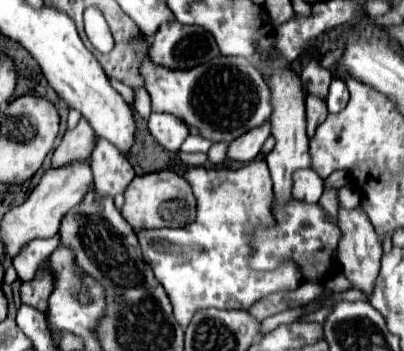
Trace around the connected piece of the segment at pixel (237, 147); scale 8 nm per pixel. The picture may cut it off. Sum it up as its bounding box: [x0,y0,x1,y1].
[227,122,271,164]

